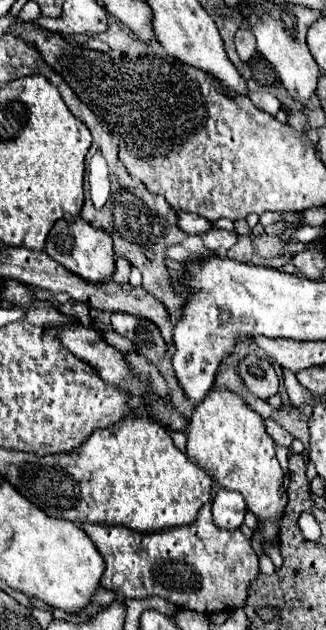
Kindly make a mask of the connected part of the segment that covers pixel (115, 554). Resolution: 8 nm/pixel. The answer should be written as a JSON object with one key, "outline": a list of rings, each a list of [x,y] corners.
{"outline":[[[205,504],[199,510],[199,516],[189,526],[179,526],[171,530],[161,530],[155,534],[139,534],[123,526],[107,526],[107,524],[87,524],[83,528],[101,556],[107,562],[101,586],[109,590],[119,590],[117,594],[123,598],[149,598],[149,596],[161,596],[167,602],[175,604],[183,610],[193,610],[201,614],[213,614],[221,610],[233,610],[239,606],[245,606],[247,590],[251,582],[259,574],[259,556],[251,546],[251,540],[241,534],[241,530],[221,530],[215,528],[211,520],[211,504]]]}

